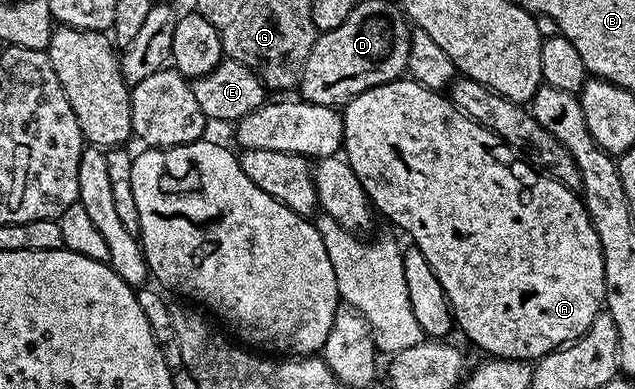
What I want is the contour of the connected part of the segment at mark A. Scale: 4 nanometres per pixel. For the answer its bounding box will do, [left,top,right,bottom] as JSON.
[343,80,605,363]

